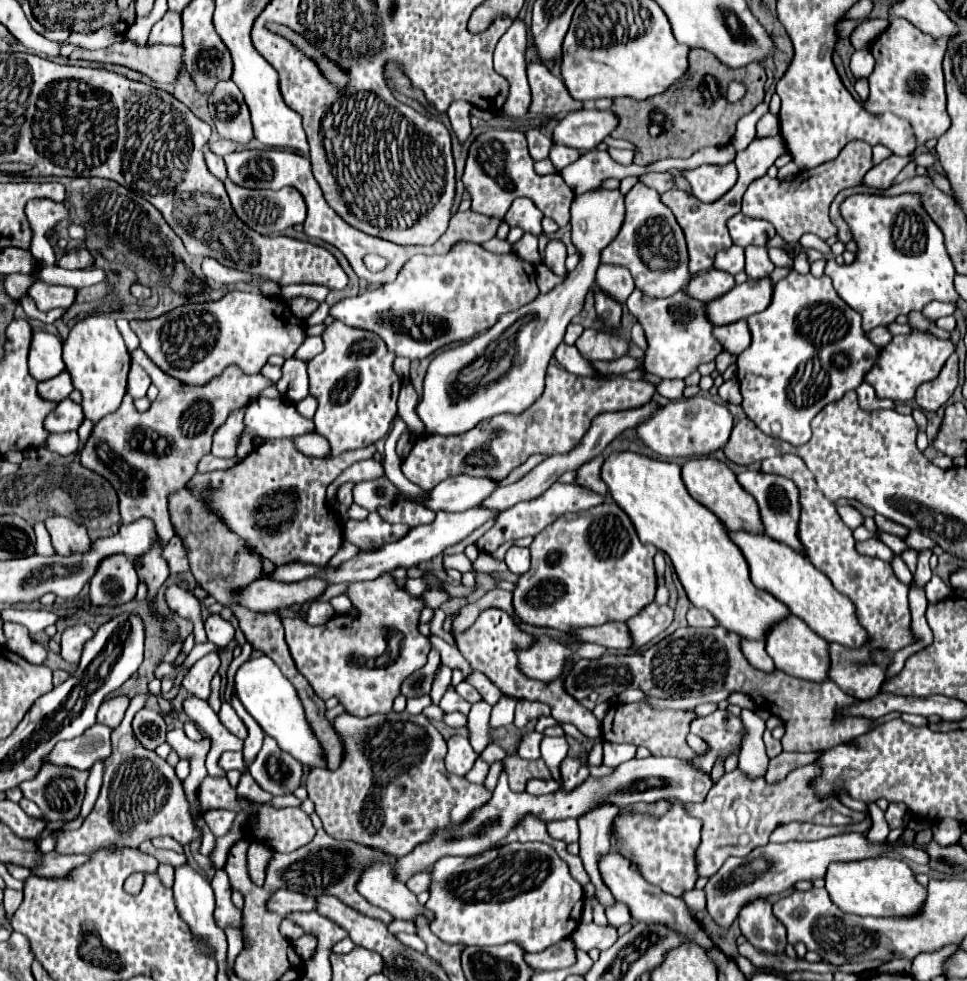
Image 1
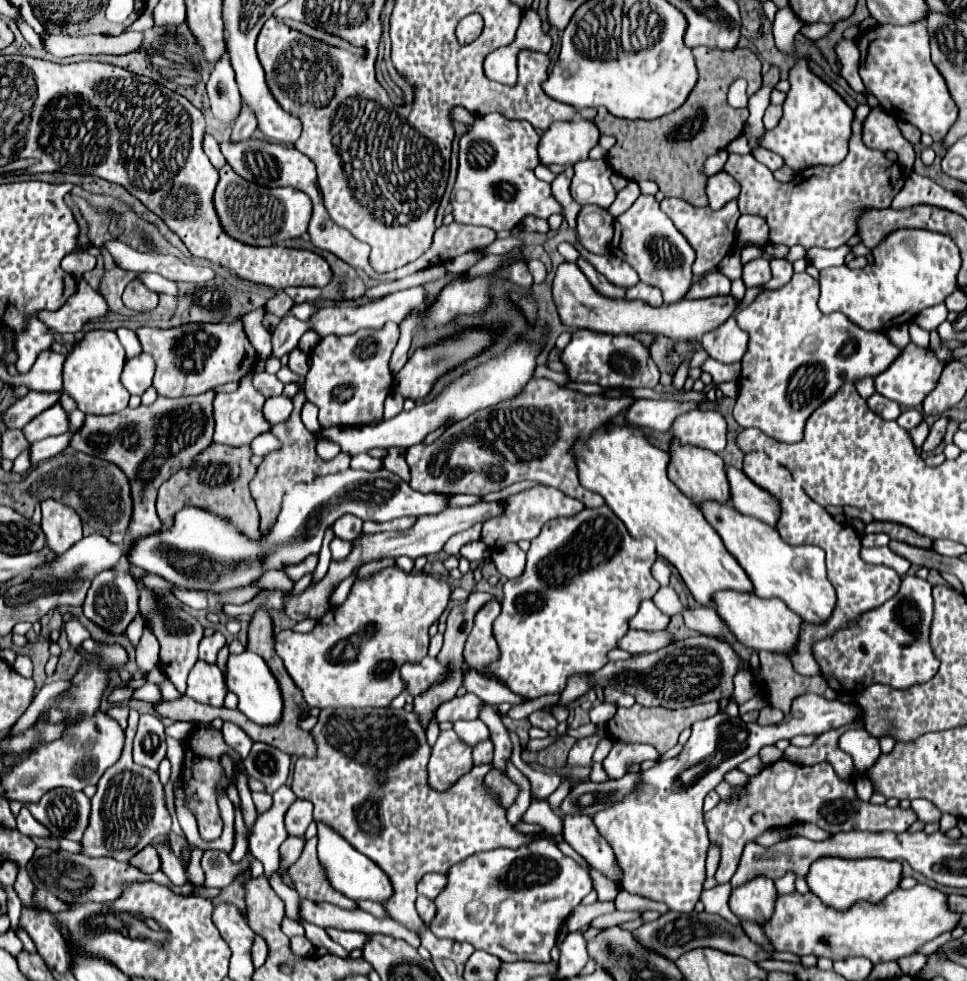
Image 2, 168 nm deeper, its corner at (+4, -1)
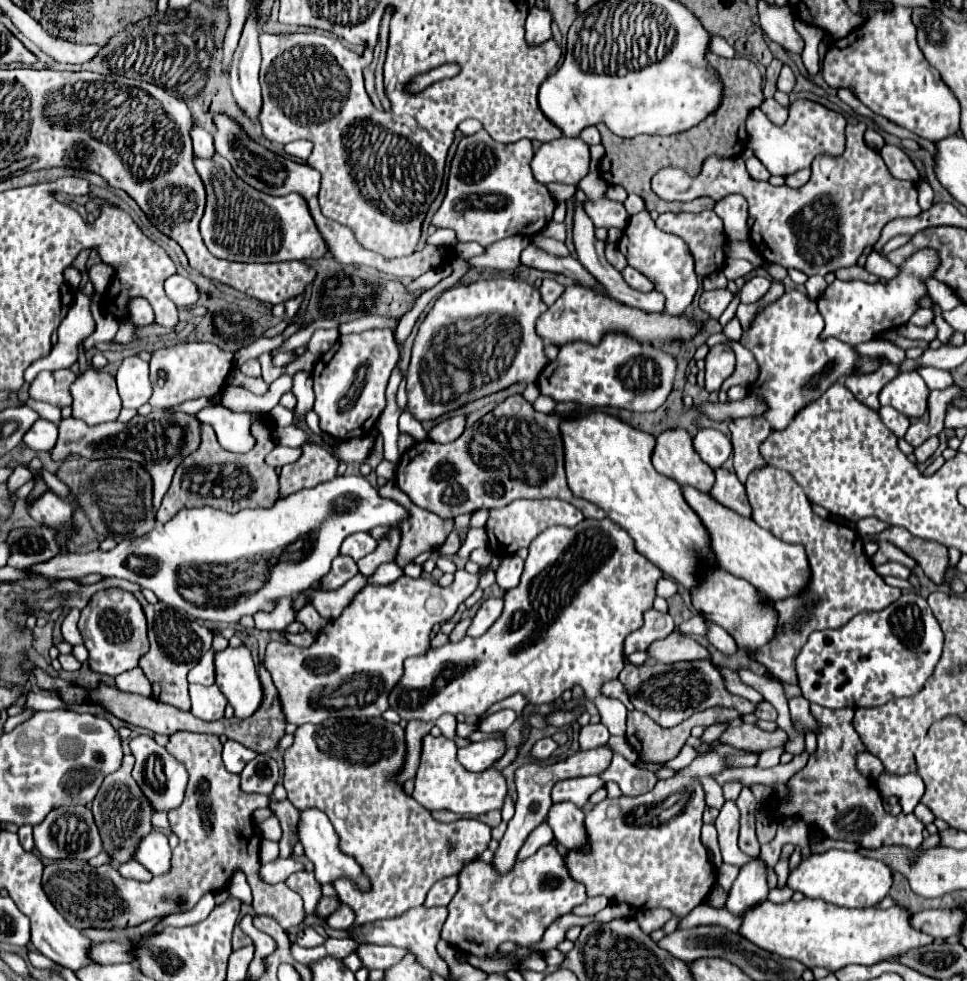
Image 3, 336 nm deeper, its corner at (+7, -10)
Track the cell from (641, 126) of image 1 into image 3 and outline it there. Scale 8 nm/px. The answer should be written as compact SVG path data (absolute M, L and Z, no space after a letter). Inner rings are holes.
M707 53L705 59L709 61L709 65L719 73L719 79L723 83L723 99L721 105L709 113L699 125L683 131L683 133L675 133L675 135L639 135L633 139L623 139L619 135L613 135L603 123L597 125L599 133L601 133L601 143L605 147L605 157L601 159L601 177L609 183L609 185L621 185L625 187L627 193L635 193L639 197L643 197L647 211L657 211L657 213L665 213L665 211L693 211L693 213L701 213L705 209L713 209L713 199L711 197L699 197L687 203L669 203L663 201L661 197L657 197L651 191L651 177L663 169L663 167L679 167L683 171L687 171L691 177L697 177L701 173L703 161L709 155L717 155L717 157L737 157L745 145L747 145L747 133L745 133L745 117L751 109L757 109L763 101L763 87L761 87L761 73L755 67L753 61L749 61L747 57L733 57L733 59L723 59L719 55Z

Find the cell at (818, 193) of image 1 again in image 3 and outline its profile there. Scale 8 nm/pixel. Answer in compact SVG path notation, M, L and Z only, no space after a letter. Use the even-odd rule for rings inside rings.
M865 123L847 125L845 153L841 157L829 157L829 155L815 157L815 161L811 165L811 179L799 189L791 189L787 185L773 187L767 181L755 181L749 175L749 171L745 169L743 157L721 159L715 155L711 155L705 161L703 171L697 177L689 177L685 171L669 167L669 169L661 169L659 173L653 175L651 187L665 201L691 201L701 195L707 195L707 197L713 197L715 201L719 201L721 197L725 197L729 193L741 193L749 203L751 241L755 243L755 247L763 255L763 259L767 259L769 263L779 263L785 269L791 269L791 267L799 269L805 275L827 275L829 271L837 271L841 267L855 265L855 261L863 253L863 249L877 243L881 229L891 219L913 217L913 215L921 213L921 207L917 205L917 185L911 181L895 179L887 171L881 155L865 145L865 141L863 141L865 129L867 129Z

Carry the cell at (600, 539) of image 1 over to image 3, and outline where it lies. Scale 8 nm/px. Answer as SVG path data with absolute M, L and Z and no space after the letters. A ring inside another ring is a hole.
M583 519L581 523L577 523L575 527L549 527L545 529L541 535L537 535L531 545L529 545L529 557L525 559L525 571L521 575L521 583L515 587L515 589L509 589L505 593L505 607L503 607L503 613L501 617L489 627L489 631L481 637L463 637L459 643L445 643L443 647L439 649L431 649L427 651L425 655L419 655L419 657L409 657L405 661L405 675L401 677L401 681L397 683L397 687L393 689L393 693L389 695L389 705L393 711L397 711L401 715L403 721L411 721L411 719L421 719L421 721L437 721L437 717L441 717L443 713L451 713L451 715L457 715L457 713L463 713L467 719L473 719L473 717L479 717L483 715L493 703L505 699L505 697L511 697L515 693L521 693L531 705L543 705L543 703L553 703L557 701L563 691L567 689L573 689L575 685L583 687L583 693L585 693L585 699L589 699L591 703L595 703L599 715L601 715L601 723L607 725L609 733L611 735L625 735L625 717L627 717L627 709L621 701L617 699L609 699L605 695L601 695L601 687L603 683L615 679L621 669L623 669L623 657L625 657L625 651L623 651L623 641L625 637L639 629L641 623L643 623L643 611L651 609L653 607L653 599L655 599L655 585L659 581L659 577L663 575L663 571L659 567L655 567L649 559L641 557L641 553L635 549L635 543L633 539L621 529L617 527L611 519Z

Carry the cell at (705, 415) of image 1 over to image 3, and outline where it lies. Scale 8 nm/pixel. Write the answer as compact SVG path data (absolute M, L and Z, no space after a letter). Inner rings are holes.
M699 429L693 437L693 449L709 467L717 469L731 455L731 441L717 429Z

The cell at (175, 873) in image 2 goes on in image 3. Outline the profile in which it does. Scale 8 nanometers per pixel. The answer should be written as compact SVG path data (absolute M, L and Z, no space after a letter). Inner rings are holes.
M151 831L149 835L145 835L145 839L141 841L141 847L137 849L135 859L147 867L153 875L165 875L171 871L171 847L167 837L161 831Z

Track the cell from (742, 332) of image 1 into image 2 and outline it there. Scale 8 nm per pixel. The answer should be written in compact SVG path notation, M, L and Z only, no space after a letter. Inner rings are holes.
M728 318L722 326L704 334L700 344L708 352L710 358L722 364L732 364L742 360L748 348L748 334L738 328L734 318Z

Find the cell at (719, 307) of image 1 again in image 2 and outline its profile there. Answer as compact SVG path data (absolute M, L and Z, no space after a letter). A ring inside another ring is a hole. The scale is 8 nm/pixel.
M564 262L556 270L554 286L552 286L554 304L558 310L558 316L564 326L570 328L586 328L592 332L604 332L604 334L652 334L652 336L666 336L672 340L690 340L690 338L702 338L706 332L714 330L716 326L724 324L736 310L738 302L732 296L714 296L704 300L680 300L668 306L650 306L642 300L610 300L598 294L588 278L580 272L576 264Z

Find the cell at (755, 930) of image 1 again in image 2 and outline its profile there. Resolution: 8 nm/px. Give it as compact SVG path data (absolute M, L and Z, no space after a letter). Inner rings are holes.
M756 876L754 880L748 880L740 888L732 888L730 894L730 910L738 918L748 918L754 922L764 922L774 912L774 900L776 900L776 888L770 878Z

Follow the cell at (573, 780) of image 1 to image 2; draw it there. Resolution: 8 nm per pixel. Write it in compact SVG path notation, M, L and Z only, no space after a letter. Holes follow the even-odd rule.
M596 724L596 732L592 736L586 736L586 738L580 738L572 750L570 750L570 756L568 756L568 766L590 766L592 764L592 754L598 746L600 740L608 738L608 734L604 734L604 724Z

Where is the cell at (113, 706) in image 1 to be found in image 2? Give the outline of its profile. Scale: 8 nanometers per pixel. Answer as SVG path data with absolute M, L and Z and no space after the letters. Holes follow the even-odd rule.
M112 706L108 710L108 714L112 714L112 718L122 726L126 728L126 722L128 722L128 706Z

